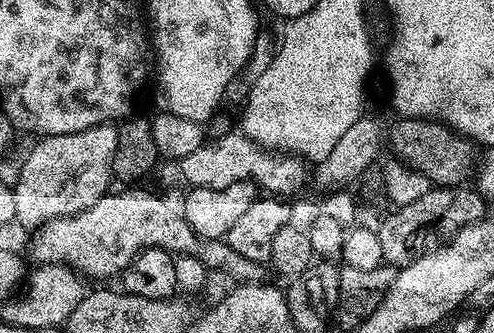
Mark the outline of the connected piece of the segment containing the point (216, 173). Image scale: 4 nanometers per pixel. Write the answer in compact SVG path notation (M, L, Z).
M243 133L228 135L217 143L205 142L203 147L194 149L190 157L182 157L163 164L164 175L168 179L180 179L188 183L189 188L205 187L206 189L226 189L234 181L246 181L256 184L261 192L271 193L276 197L289 197L304 187L308 179L305 160L287 153L277 153L267 147L259 147L253 139Z

